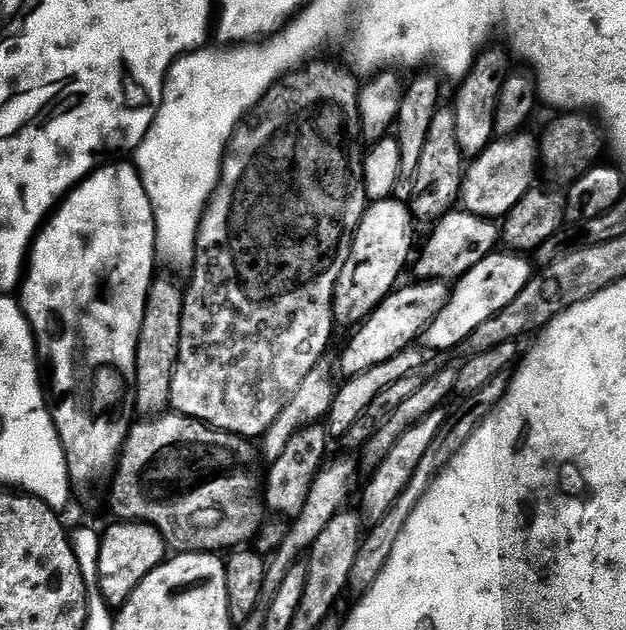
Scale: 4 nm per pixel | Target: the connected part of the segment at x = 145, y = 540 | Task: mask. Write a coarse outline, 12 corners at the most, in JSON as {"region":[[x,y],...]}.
{"region":[[147,522],[103,531],[98,580],[109,608],[165,561],[164,537]]}

